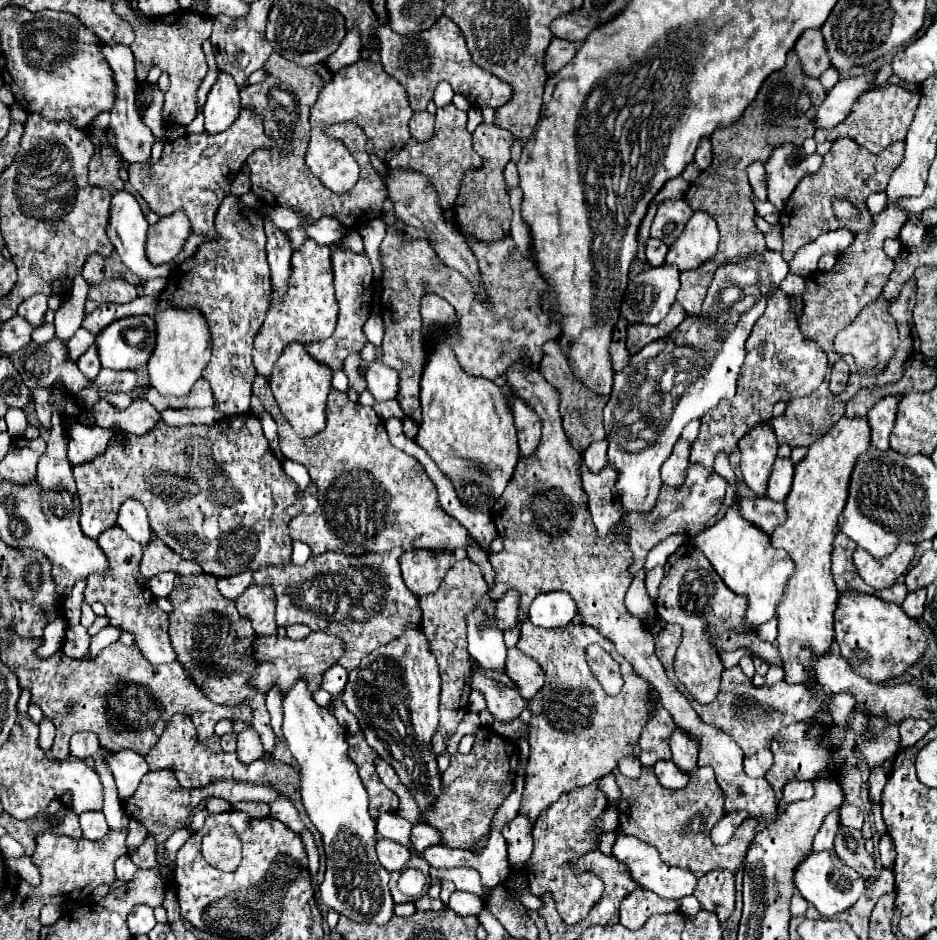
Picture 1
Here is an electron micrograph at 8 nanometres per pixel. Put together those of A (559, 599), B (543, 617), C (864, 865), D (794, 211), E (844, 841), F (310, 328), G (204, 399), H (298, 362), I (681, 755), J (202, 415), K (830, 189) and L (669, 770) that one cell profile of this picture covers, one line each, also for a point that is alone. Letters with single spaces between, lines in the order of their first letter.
A B
C E
D K
F
G
H
I
J
L

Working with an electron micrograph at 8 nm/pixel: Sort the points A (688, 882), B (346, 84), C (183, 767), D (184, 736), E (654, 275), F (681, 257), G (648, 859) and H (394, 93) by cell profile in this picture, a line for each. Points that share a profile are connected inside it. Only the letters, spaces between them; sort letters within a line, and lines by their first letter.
A G
B H
C D
E
F

